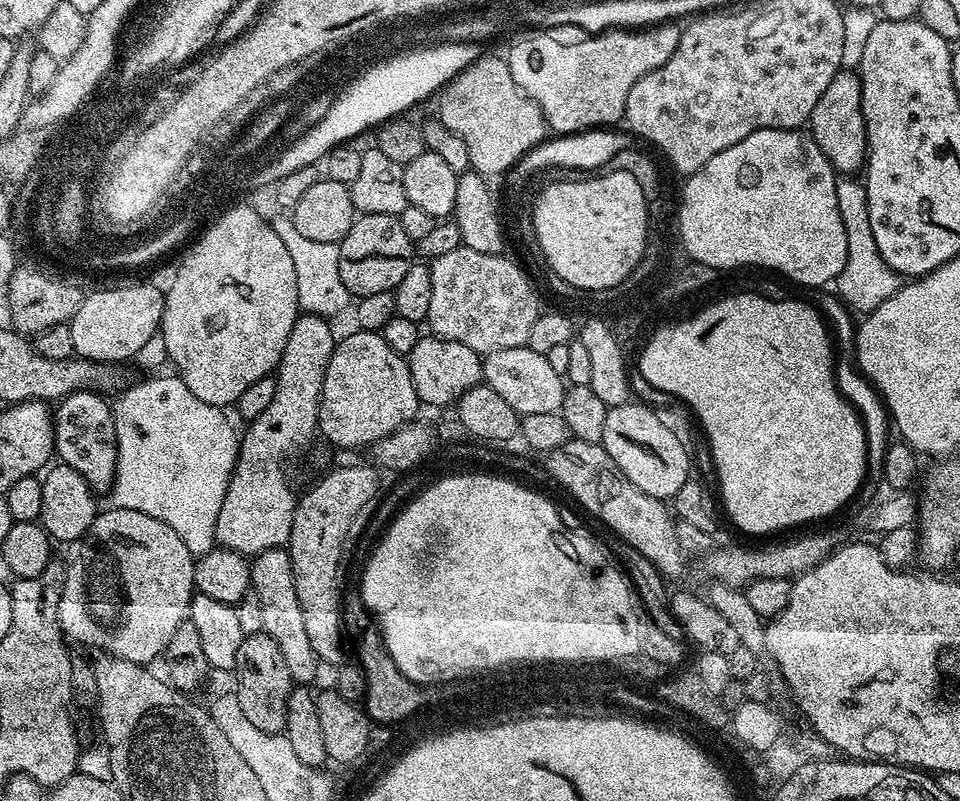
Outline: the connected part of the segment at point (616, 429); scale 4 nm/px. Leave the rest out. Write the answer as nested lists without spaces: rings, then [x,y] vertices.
[[[629,402],[609,408],[600,443],[606,454],[614,458],[618,470],[622,470],[642,494],[650,494],[655,500],[671,501],[690,478],[688,471],[692,464],[683,442],[664,425],[663,418],[654,409],[644,404]]]

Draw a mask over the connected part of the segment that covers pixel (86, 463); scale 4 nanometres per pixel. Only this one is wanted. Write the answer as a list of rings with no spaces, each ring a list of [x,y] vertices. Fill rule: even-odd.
[[[72,392],[69,396],[59,401],[54,412],[56,426],[56,450],[55,455],[63,463],[70,465],[92,487],[93,493],[111,493],[112,485],[116,482],[116,463],[118,462],[118,446],[116,445],[116,418],[111,403],[107,404],[105,397],[99,392]]]

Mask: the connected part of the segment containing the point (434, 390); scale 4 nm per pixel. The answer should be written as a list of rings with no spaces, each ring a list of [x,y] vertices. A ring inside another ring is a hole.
[[[435,334],[421,335],[420,340],[414,346],[414,350],[407,353],[406,359],[410,370],[410,378],[414,378],[414,390],[418,394],[421,405],[424,406],[433,404],[434,407],[440,408],[443,404],[455,405],[463,392],[470,390],[475,384],[481,383],[482,380],[481,353],[475,352],[473,348],[457,340],[449,340]]]

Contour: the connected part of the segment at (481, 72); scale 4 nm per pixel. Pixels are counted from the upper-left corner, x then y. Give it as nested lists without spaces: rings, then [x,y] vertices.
[[[503,55],[480,56],[473,64],[465,63],[452,80],[449,80],[439,93],[440,113],[438,119],[451,132],[458,134],[462,142],[466,142],[466,150],[470,150],[470,165],[485,178],[493,178],[507,173],[532,148],[543,144],[550,129],[542,110],[514,82],[514,74],[510,74],[510,66]]]

